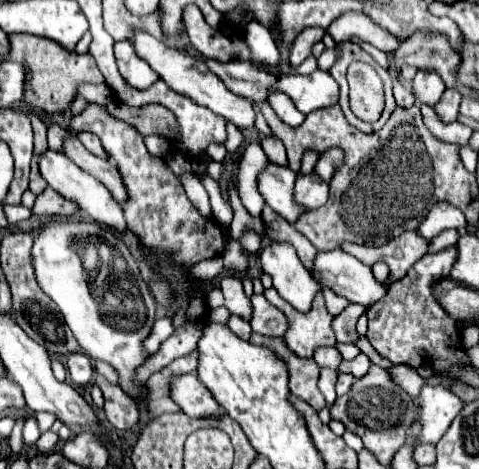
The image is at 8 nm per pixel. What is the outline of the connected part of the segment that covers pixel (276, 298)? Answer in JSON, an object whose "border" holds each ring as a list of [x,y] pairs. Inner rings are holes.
{"border":[[[272,287],[266,289],[264,295],[272,305],[286,313],[290,329],[284,339],[288,349],[294,351],[298,357],[312,357],[318,347],[336,345],[336,335],[332,331],[334,315],[328,313],[322,293],[316,295],[316,301],[312,301],[312,309],[308,313],[292,309],[292,305],[288,305]]]}

